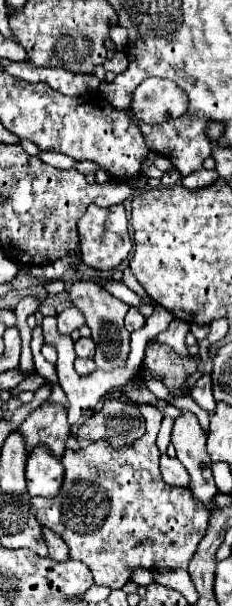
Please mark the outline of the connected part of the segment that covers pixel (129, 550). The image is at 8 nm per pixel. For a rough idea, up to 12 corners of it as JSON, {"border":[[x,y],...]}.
{"border":[[143,438],[65,450],[31,500],[95,584],[185,570],[209,522]]}

